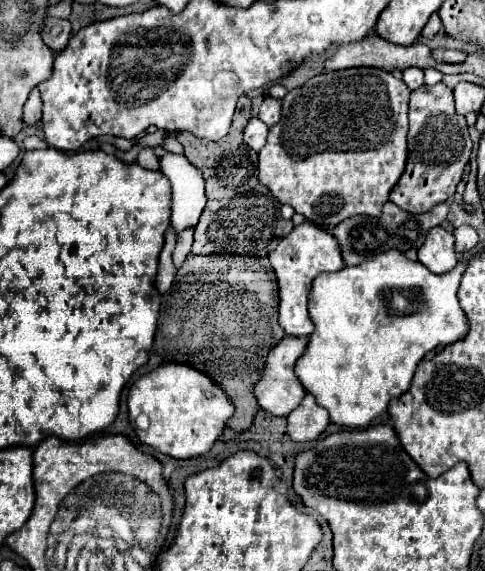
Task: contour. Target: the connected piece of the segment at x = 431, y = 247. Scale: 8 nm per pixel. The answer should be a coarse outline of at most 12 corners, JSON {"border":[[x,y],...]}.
{"border":[[428,231],[418,261],[432,273],[456,267],[454,235]]}

